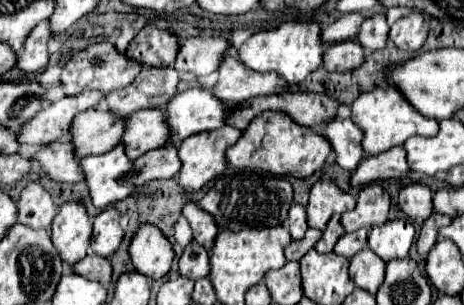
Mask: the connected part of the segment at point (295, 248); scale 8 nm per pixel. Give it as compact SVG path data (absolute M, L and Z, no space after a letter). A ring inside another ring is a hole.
M308 229L308 233L304 235L304 239L300 241L292 241L286 249L286 259L288 261L300 261L314 245L316 241L322 237L322 233L318 229Z

